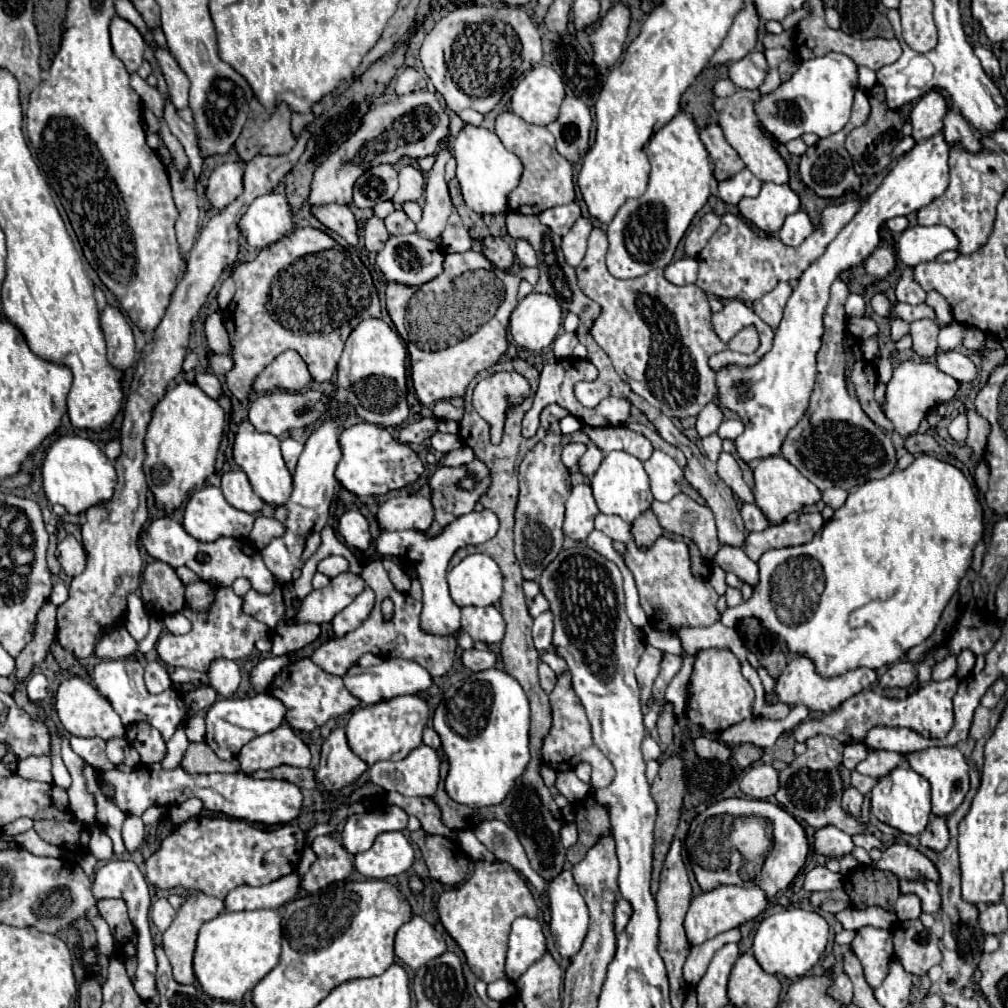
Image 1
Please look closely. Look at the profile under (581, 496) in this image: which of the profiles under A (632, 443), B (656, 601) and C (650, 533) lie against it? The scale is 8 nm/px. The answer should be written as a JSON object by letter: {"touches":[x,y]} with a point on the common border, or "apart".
{"A":"apart","B":{"touches":[593,520]},"C":"apart"}

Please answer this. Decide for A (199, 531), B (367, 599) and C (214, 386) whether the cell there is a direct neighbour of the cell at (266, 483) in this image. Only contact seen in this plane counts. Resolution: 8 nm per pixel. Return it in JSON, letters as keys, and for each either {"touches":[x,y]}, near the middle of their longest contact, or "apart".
{"A":"apart","B":"apart","C":"apart"}

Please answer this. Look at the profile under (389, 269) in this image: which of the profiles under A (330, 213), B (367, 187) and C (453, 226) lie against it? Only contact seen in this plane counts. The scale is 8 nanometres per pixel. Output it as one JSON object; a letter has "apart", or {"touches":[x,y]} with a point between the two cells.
{"A":"apart","B":"apart","C":{"touches":[441,247]}}

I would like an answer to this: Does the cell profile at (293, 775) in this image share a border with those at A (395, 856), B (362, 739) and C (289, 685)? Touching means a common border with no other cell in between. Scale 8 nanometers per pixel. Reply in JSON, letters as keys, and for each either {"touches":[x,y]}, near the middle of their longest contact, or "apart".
{"A":"apart","B":"apart","C":"apart"}

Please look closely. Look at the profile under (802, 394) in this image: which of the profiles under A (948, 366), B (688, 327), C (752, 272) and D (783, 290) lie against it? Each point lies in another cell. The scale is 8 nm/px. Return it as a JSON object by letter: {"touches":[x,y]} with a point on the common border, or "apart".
{"A":"apart","B":{"touches":[715,381]},"C":{"touches":[830,242]},"D":{"touches":[784,307]}}

